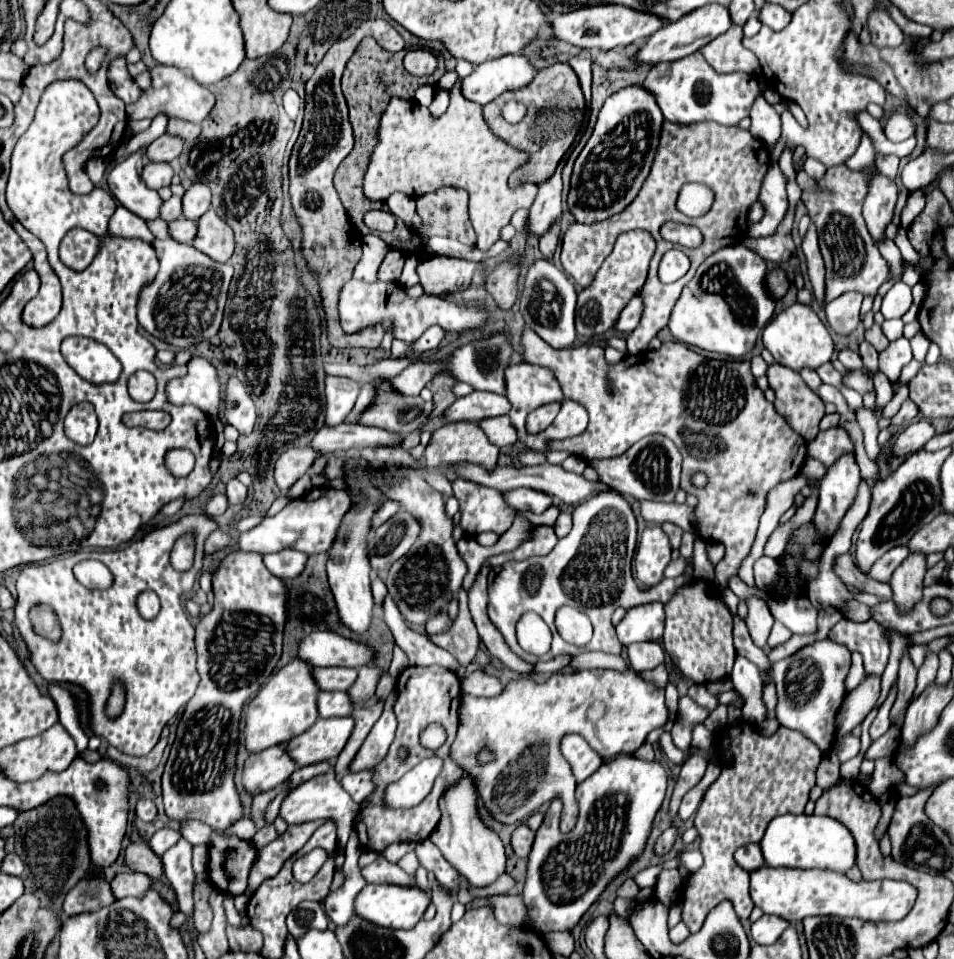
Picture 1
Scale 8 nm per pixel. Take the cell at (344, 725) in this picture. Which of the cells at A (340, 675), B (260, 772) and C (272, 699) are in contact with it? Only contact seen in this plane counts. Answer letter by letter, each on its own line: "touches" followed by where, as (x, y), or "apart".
A: apart
B: touches (290, 756)
C: touches (302, 732)

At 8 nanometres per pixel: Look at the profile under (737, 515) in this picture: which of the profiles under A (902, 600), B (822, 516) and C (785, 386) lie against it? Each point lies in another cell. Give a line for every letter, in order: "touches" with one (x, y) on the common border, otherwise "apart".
A: apart
B: apart
C: touches (789, 423)

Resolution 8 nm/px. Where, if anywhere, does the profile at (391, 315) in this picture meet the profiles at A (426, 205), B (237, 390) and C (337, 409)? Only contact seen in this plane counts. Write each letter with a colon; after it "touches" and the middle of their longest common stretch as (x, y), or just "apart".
A: apart
B: apart
C: apart

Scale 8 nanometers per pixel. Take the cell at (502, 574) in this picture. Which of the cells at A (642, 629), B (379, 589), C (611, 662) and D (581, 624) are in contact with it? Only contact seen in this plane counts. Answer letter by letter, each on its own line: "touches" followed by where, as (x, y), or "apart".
A: touches (646, 604)
B: apart
C: touches (598, 650)
D: touches (585, 616)

